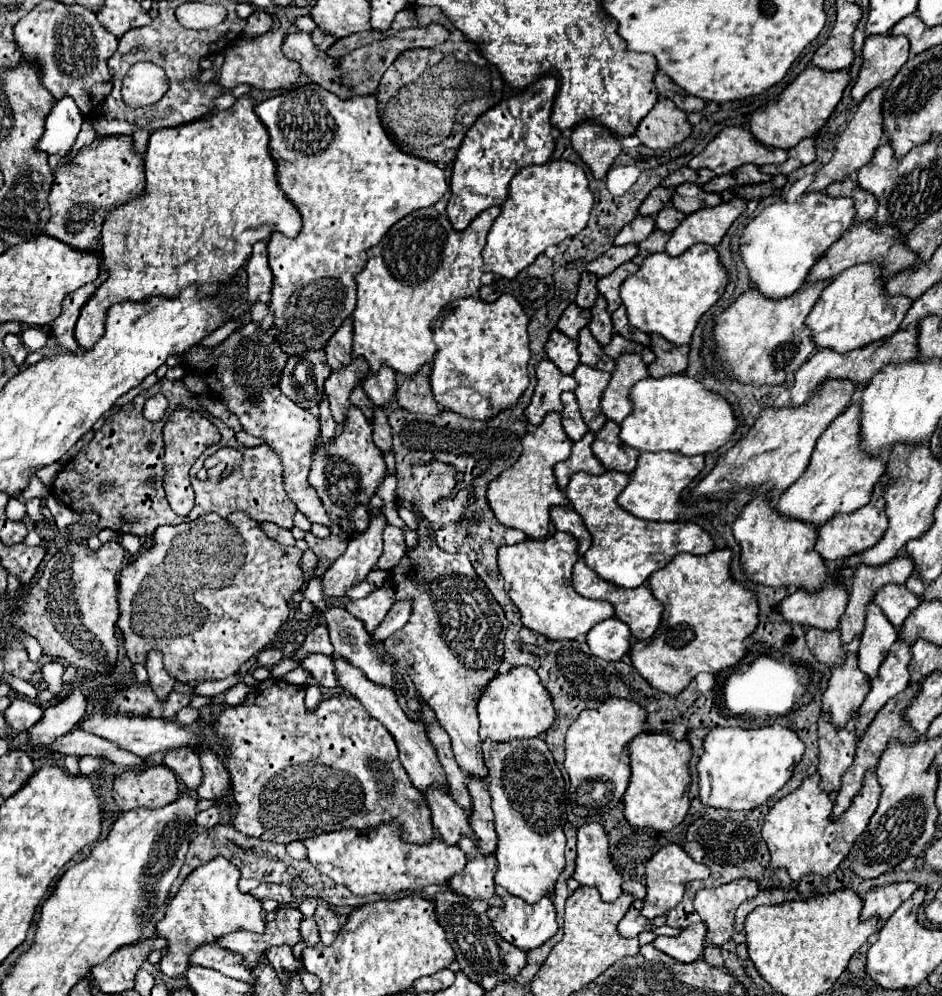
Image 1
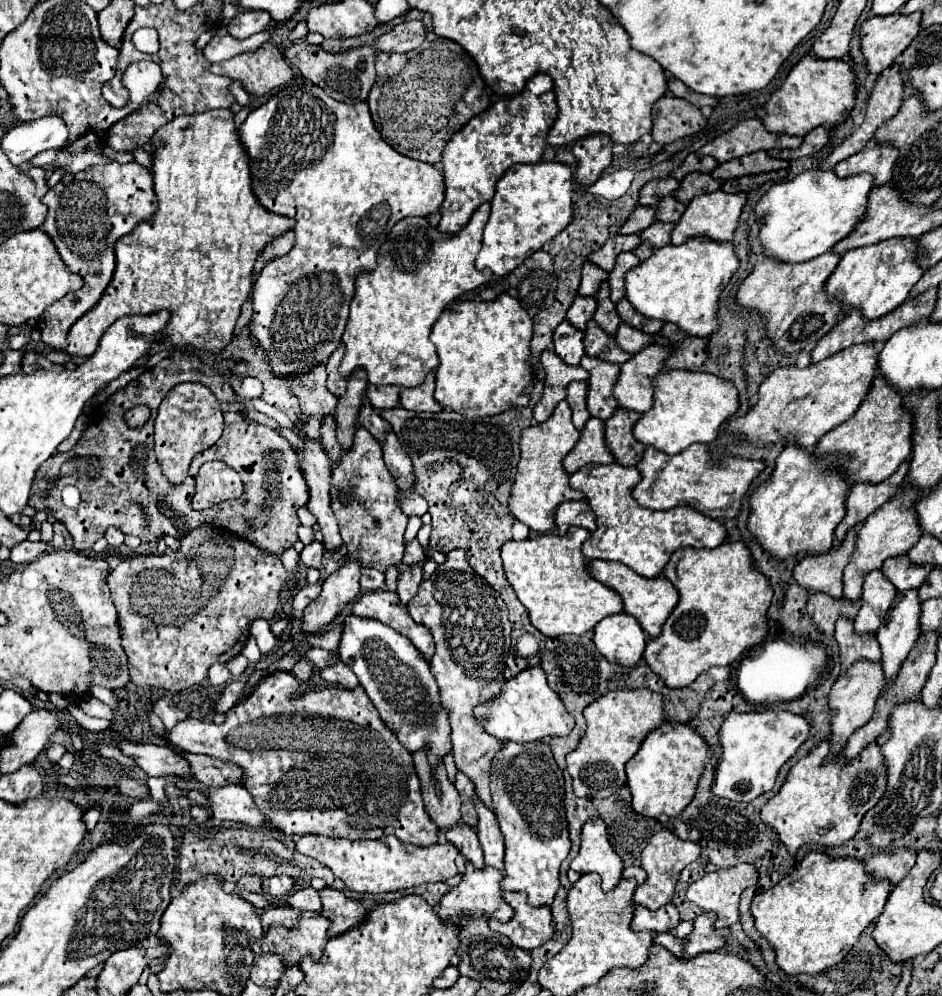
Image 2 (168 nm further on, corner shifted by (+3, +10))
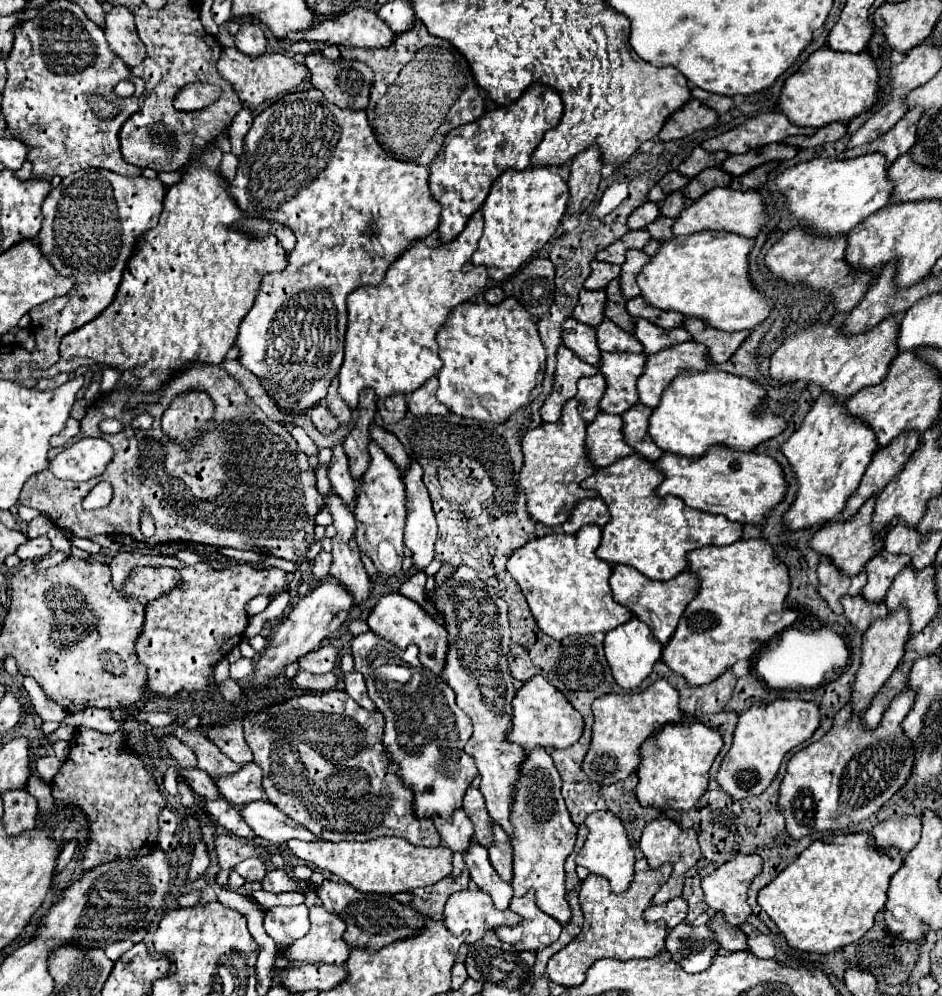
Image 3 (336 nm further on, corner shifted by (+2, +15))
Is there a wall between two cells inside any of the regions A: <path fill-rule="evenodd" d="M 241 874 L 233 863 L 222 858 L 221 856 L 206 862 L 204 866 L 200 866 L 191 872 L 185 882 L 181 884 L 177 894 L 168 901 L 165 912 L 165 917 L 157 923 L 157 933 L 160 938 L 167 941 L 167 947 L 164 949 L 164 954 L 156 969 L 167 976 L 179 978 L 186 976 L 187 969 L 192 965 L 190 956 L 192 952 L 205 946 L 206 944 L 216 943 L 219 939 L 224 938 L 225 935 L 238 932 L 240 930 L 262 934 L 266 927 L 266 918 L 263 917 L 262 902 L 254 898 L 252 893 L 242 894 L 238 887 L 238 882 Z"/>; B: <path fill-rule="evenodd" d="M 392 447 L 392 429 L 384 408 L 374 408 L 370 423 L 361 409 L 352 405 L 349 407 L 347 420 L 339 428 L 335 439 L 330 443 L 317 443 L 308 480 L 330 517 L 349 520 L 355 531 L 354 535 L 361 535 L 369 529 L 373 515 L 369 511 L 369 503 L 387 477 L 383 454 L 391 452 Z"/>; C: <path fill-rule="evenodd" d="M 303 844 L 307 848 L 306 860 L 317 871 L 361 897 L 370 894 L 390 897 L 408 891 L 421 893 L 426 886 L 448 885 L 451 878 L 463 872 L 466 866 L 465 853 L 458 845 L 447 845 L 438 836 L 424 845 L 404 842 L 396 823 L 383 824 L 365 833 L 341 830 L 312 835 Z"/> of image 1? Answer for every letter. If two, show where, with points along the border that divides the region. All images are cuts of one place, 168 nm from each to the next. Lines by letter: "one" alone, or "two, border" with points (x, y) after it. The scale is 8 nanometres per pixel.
A: one
B: two, border (372, 423), (371, 439), (382, 454)
C: one

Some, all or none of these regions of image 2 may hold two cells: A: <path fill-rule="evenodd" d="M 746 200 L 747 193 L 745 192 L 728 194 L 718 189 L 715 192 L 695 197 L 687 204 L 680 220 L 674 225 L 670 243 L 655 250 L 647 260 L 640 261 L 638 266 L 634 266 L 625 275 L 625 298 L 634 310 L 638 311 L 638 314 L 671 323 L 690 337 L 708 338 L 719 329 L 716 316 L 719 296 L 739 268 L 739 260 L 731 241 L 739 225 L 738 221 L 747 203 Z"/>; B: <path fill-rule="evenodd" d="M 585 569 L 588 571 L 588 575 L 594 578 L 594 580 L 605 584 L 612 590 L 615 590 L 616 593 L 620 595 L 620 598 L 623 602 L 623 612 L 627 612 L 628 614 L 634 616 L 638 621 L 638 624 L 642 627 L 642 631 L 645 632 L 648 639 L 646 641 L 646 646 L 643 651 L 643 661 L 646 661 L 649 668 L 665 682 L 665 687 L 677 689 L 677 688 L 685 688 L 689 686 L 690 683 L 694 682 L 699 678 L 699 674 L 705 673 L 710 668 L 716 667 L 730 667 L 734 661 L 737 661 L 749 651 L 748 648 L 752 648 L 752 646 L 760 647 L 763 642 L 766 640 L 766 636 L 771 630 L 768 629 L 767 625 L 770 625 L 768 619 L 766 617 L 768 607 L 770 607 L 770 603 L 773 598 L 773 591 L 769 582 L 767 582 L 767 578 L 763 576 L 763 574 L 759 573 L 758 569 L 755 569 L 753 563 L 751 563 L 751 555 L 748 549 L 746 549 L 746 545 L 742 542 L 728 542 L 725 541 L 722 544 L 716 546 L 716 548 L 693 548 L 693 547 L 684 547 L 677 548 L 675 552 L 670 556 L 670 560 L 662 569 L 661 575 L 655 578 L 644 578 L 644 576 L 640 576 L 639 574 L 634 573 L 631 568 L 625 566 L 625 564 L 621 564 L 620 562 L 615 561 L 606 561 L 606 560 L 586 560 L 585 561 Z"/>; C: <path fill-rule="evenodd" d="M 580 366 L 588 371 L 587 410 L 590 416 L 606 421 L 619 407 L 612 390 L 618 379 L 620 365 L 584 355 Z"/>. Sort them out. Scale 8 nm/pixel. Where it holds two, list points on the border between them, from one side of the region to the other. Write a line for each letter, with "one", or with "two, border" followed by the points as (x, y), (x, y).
A: two, border (730, 241), (712, 239), (705, 235), (695, 235), (679, 244), (670, 243)
B: two, border (661, 575), (675, 587), (678, 601), (661, 625), (660, 633), (648, 638)
C: one

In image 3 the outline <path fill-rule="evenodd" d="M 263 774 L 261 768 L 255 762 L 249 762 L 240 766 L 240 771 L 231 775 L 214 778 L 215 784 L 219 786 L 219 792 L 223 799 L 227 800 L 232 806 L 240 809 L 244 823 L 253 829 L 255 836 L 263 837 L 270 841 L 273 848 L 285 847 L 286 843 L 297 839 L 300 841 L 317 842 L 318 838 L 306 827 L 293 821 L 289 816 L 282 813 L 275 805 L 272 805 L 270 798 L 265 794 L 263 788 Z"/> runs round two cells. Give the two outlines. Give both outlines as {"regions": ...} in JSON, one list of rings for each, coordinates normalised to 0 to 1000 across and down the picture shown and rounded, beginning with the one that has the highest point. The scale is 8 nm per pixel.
{"regions":[[[[271,765],[255,769],[255,774],[245,778],[227,781],[237,802],[256,812],[270,804],[287,805],[279,791],[279,777]]],[[[270,804],[257,810],[255,816],[259,826],[269,832],[271,839],[287,844],[292,852],[303,850],[311,842],[326,845],[338,843],[333,836],[311,824],[288,805]]]]}

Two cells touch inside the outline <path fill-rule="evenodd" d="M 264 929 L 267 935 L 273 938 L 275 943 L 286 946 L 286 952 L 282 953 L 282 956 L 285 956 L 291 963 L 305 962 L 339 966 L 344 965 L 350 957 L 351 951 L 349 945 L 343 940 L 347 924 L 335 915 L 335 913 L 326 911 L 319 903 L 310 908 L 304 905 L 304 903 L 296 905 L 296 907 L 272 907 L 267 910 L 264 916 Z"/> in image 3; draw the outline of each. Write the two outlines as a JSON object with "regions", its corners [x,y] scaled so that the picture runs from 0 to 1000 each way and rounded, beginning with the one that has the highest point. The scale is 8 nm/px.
{"regions":[[[[323,907],[314,911],[289,911],[280,920],[281,936],[296,949],[308,950],[326,939],[328,932],[327,911]]],[[[339,907],[333,911],[327,912],[327,920],[329,923],[329,932],[326,939],[308,950],[304,950],[304,956],[299,957],[299,960],[303,960],[309,967],[324,966],[357,970],[365,969],[373,957],[370,949],[364,944],[368,928],[356,919],[356,917],[346,915]]]]}

